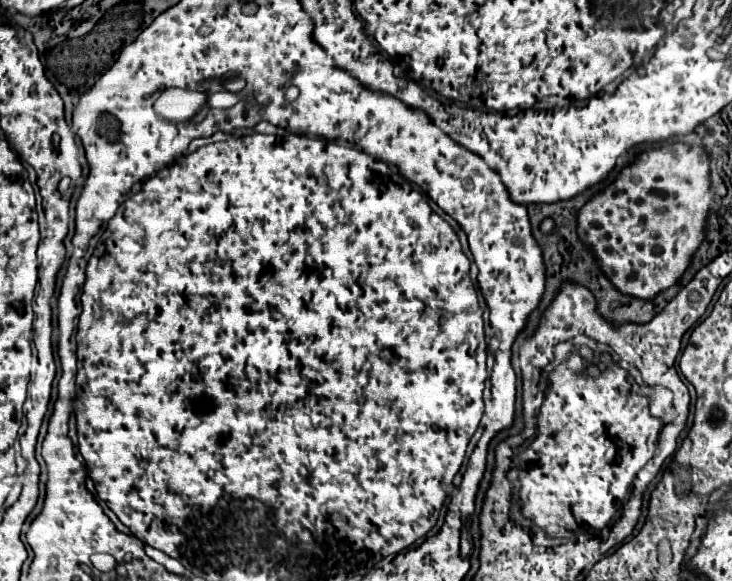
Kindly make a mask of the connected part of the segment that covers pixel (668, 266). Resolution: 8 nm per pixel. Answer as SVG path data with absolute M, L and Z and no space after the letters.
M672 144L654 148L640 154L630 168L622 170L606 192L594 196L578 212L578 236L594 250L602 270L620 292L636 298L654 298L684 274L694 248L698 248L704 238L704 224L712 202L714 194L710 192L708 156L702 146Z

